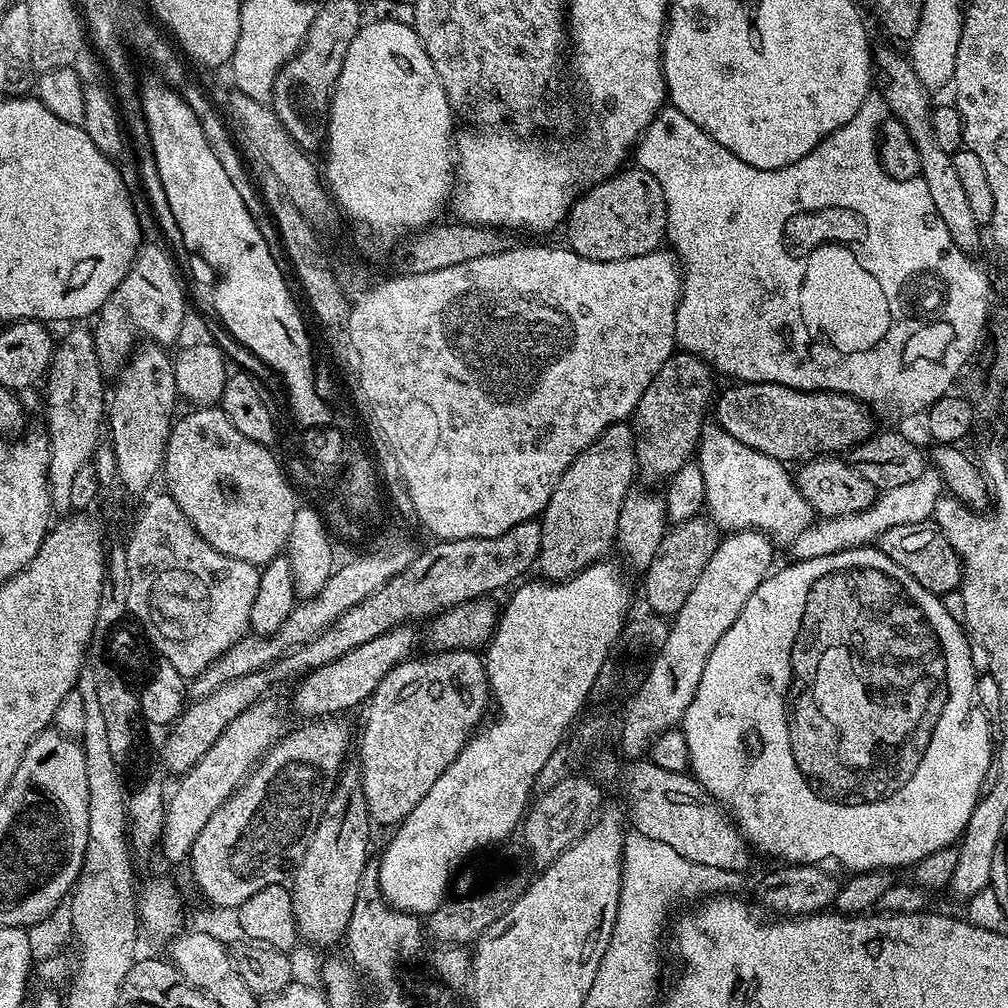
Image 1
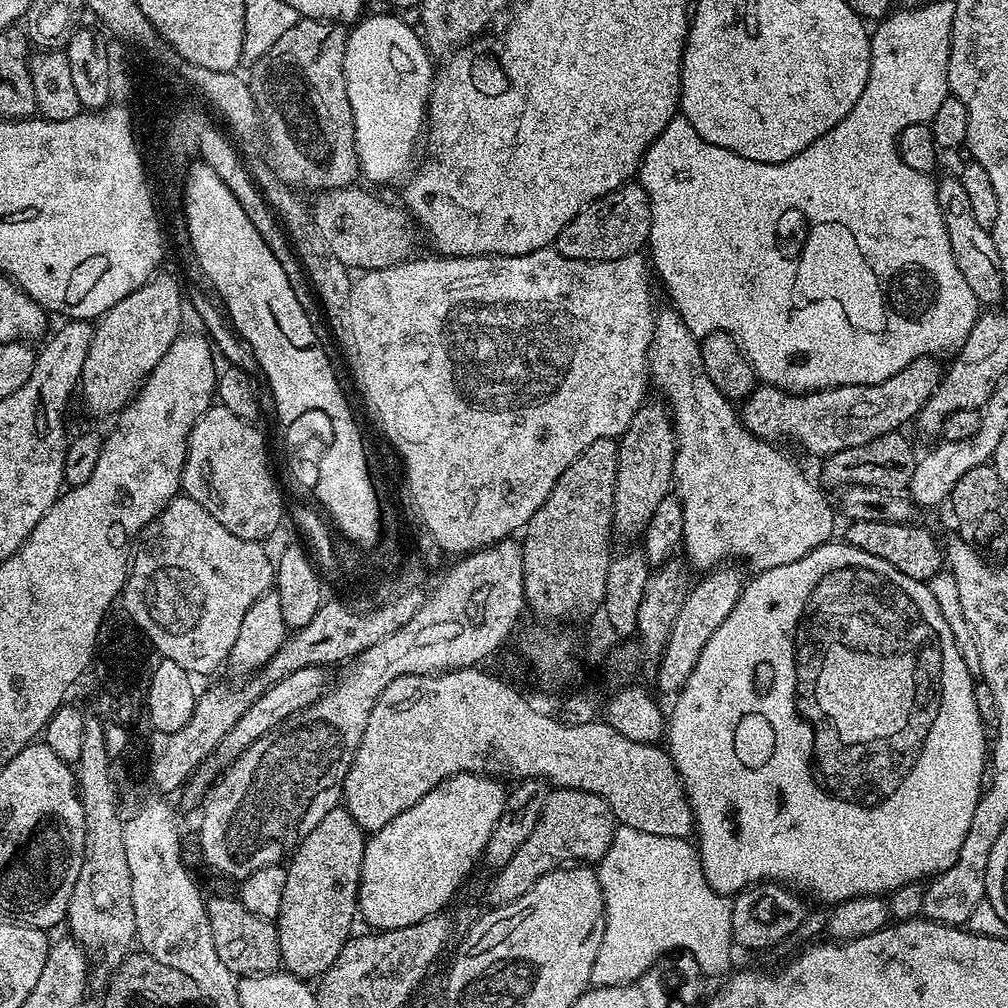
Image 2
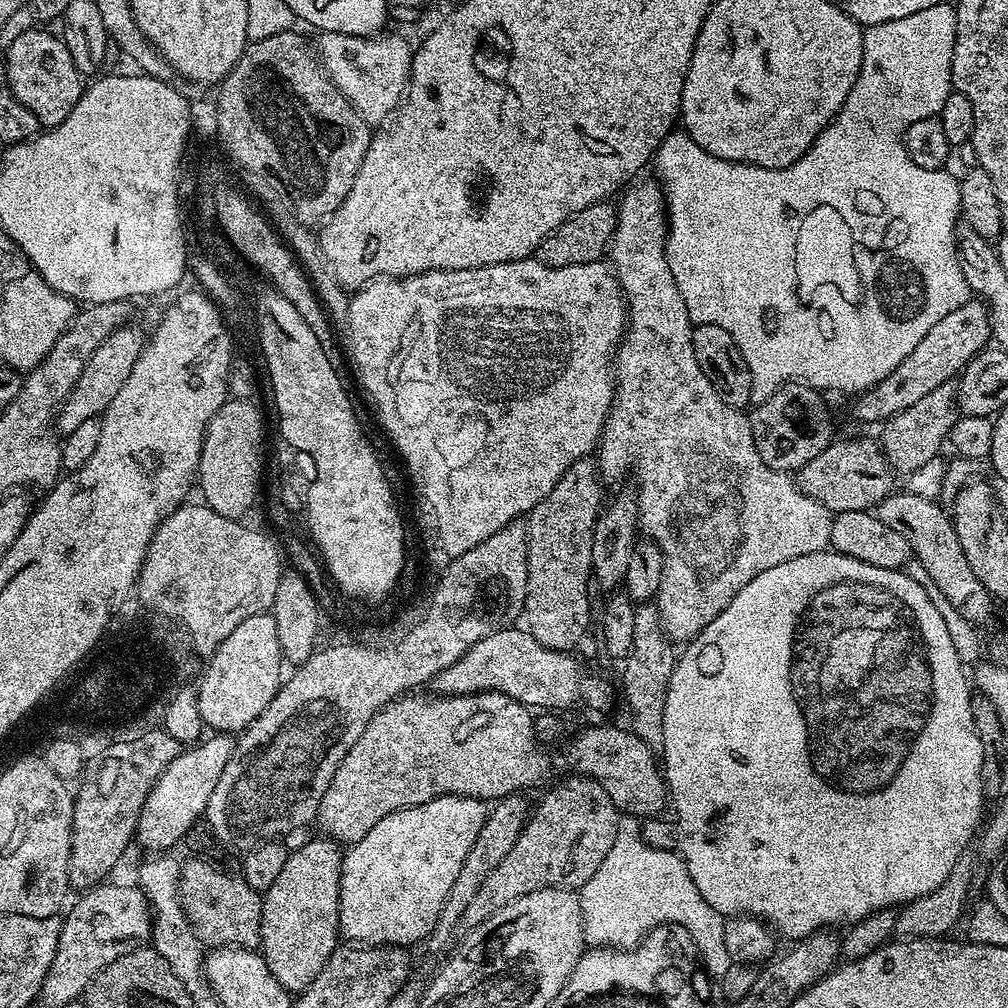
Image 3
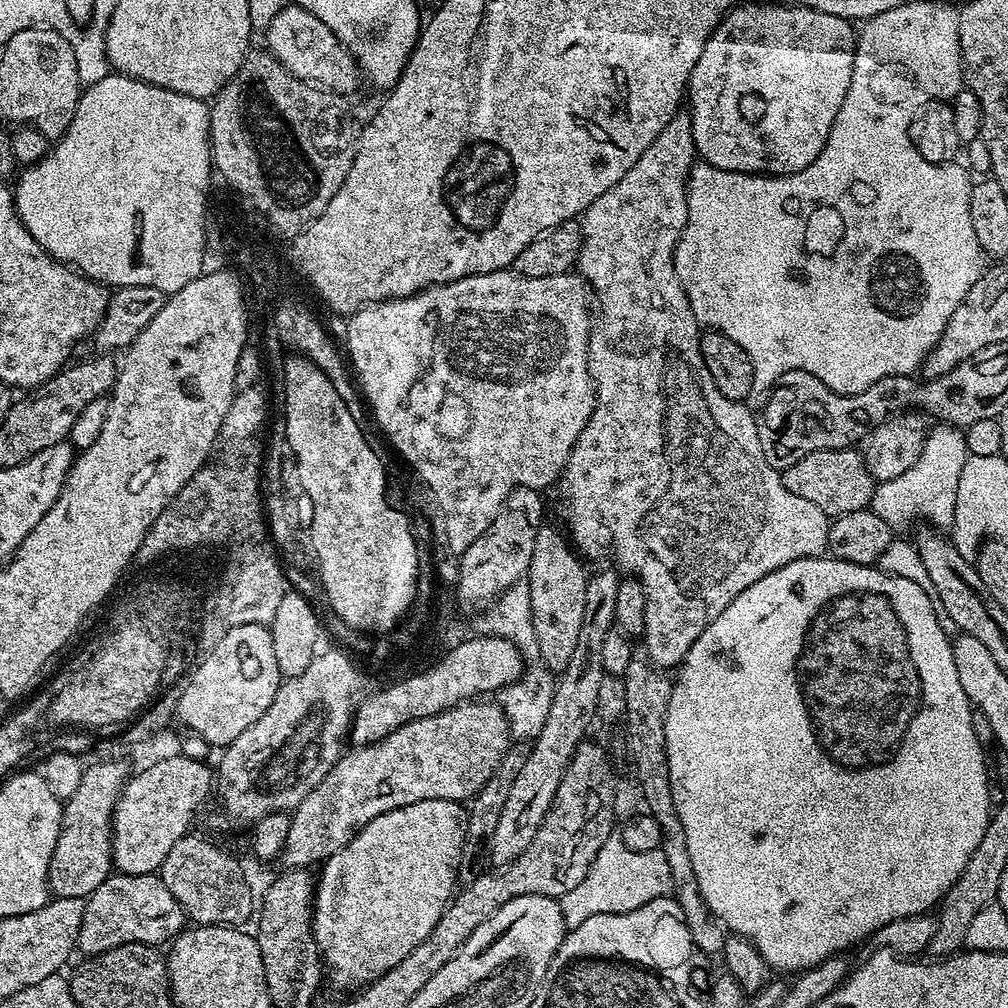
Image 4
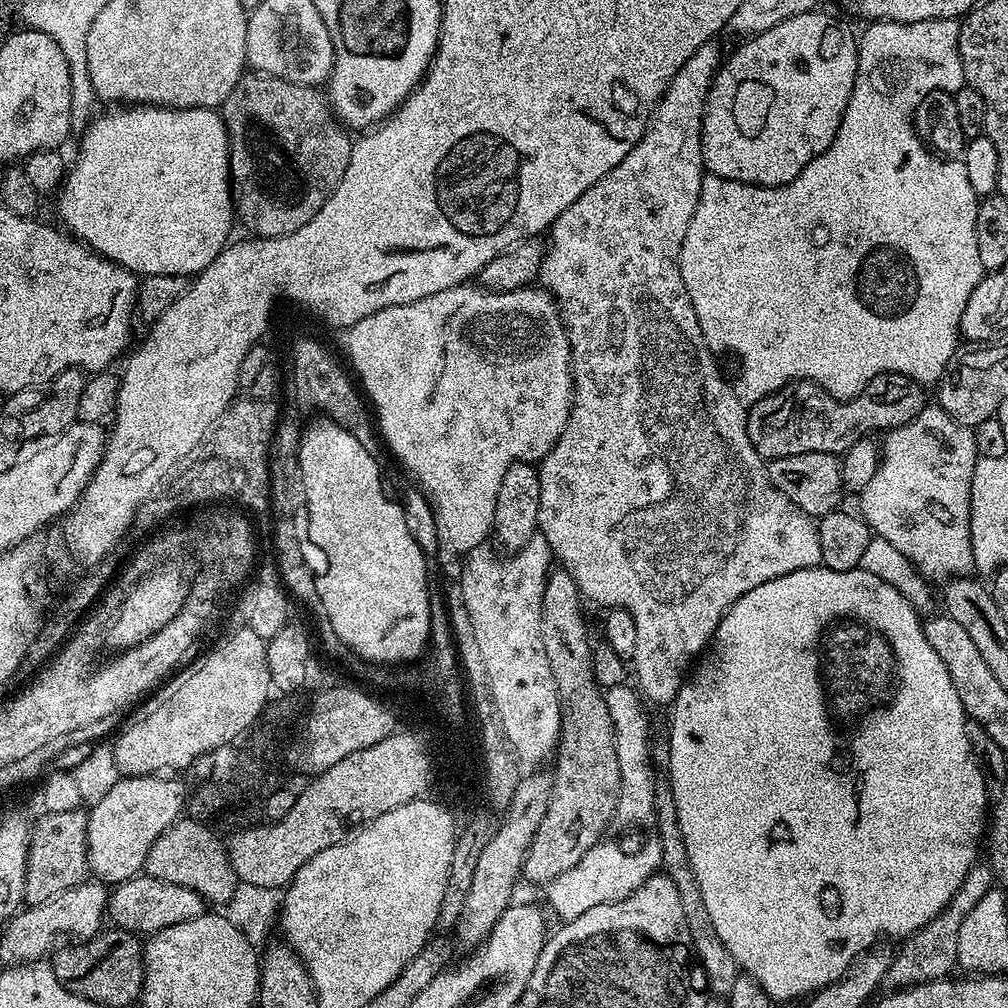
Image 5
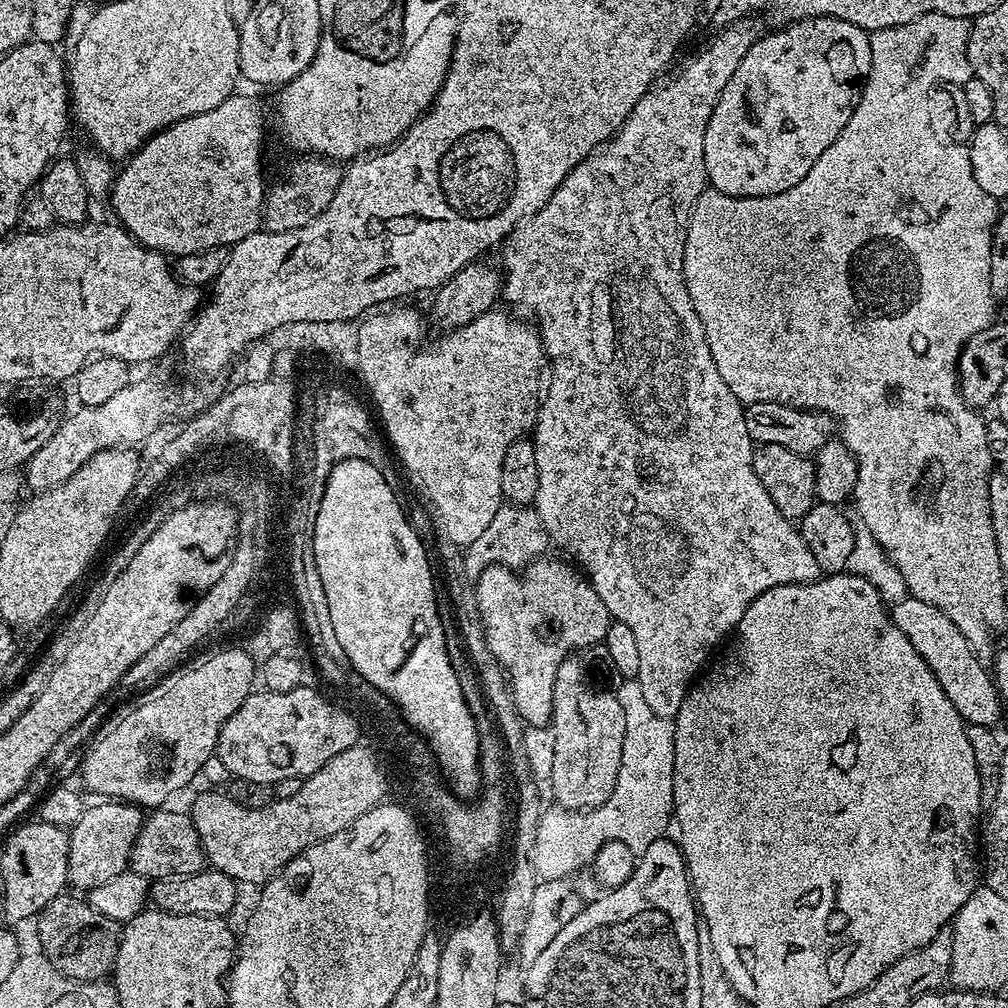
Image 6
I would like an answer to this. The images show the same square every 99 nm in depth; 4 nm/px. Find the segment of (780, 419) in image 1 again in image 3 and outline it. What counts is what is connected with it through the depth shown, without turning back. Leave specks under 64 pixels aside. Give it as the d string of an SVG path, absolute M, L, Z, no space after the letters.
M969 298L962 306L950 310L946 318L941 318L926 333L926 338L882 378L874 387L859 393L852 404L852 412L860 420L872 424L875 420L887 422L902 410L914 406L918 398L930 394L930 390L938 390L938 386L955 381L979 352L989 347L992 327L988 321L988 306L983 299Z

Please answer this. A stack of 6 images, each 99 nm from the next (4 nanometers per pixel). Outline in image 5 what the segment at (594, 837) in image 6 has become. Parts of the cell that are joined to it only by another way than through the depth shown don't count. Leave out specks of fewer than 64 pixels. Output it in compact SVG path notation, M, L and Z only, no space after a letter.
M627 683L604 692L604 701L614 722L618 770L620 771L620 801L616 803L616 816L624 824L644 824L653 819L656 811L656 772L652 769L652 752L648 749L648 712L641 693Z

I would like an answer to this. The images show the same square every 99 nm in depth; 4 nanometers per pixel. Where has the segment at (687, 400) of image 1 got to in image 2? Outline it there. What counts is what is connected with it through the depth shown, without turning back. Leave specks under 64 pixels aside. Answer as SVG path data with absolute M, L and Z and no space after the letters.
M645 402L634 414L630 426L618 437L618 466L614 486L612 530L617 537L643 533L658 502L673 491L674 458L676 457L676 430L665 405Z

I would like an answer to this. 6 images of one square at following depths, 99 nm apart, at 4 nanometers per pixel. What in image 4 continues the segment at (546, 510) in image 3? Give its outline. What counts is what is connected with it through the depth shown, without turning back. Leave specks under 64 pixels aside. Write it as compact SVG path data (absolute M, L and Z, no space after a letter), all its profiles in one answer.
M551 526L538 530L538 538L534 538L534 554L530 554L530 566L526 577L540 659L543 666L553 674L563 672L564 667L570 662L570 654L574 654L574 645L578 642L578 630L582 626L582 609L586 603L586 582L588 581L586 571L584 572L583 566L580 565L581 557L574 551L569 537L561 529L560 532Z

